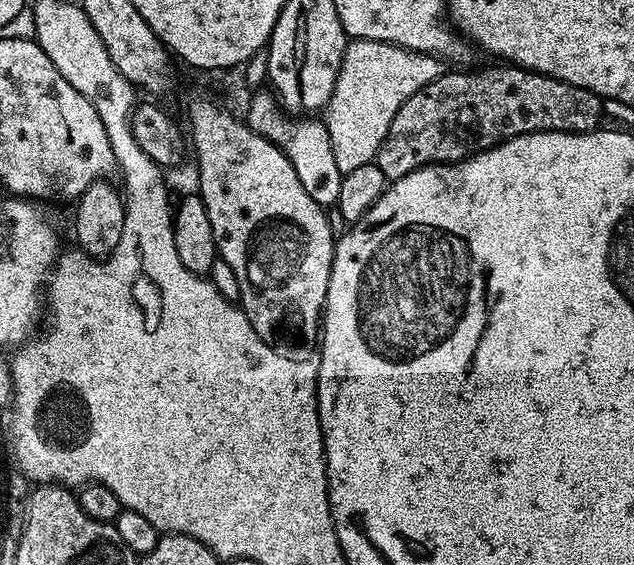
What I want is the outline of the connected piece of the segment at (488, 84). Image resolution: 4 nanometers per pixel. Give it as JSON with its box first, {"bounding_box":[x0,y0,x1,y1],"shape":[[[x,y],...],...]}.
{"bounding_box":[375,64,605,180],"shape":[[[496,64],[489,70],[476,70],[473,74],[452,74],[445,72],[438,76],[426,88],[414,92],[402,108],[398,108],[398,116],[394,116],[394,124],[390,124],[390,132],[386,132],[386,140],[382,140],[382,148],[378,148],[375,164],[382,168],[385,179],[395,180],[414,172],[423,166],[451,164],[462,162],[473,154],[489,150],[499,142],[517,138],[523,134],[538,132],[566,132],[567,134],[588,134],[601,125],[600,118],[605,117],[602,99],[586,88],[578,88],[574,84],[566,84],[557,78],[545,74],[535,74],[522,66]]]}

